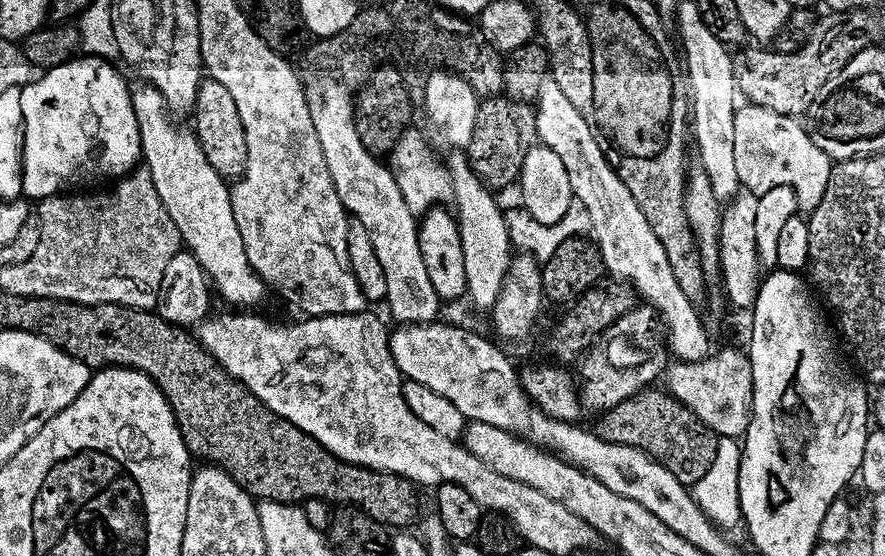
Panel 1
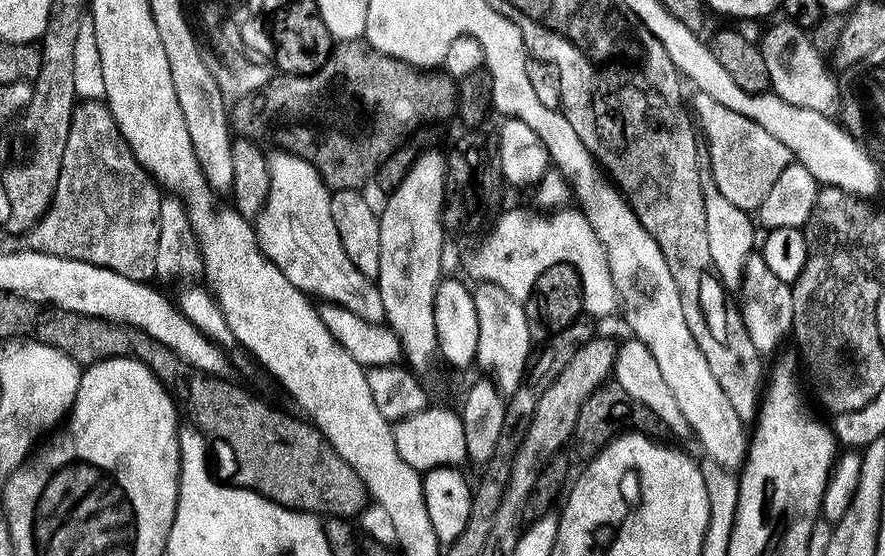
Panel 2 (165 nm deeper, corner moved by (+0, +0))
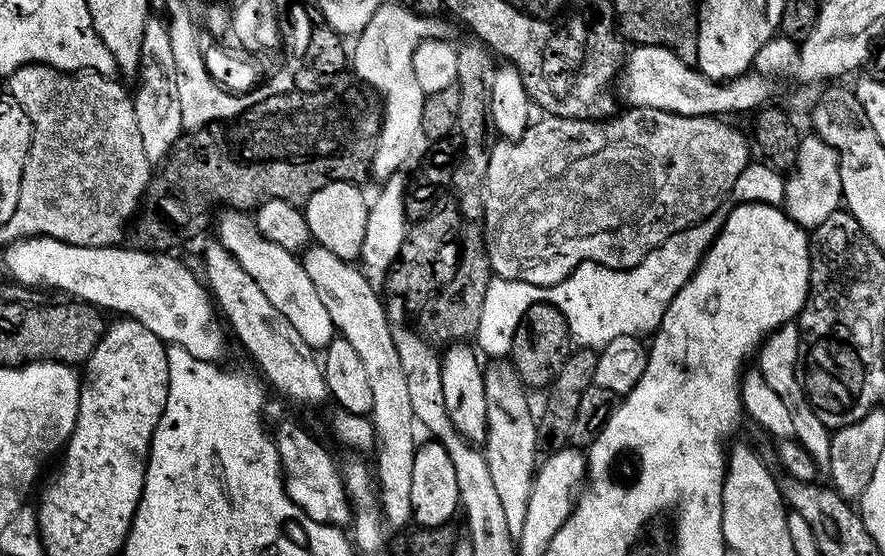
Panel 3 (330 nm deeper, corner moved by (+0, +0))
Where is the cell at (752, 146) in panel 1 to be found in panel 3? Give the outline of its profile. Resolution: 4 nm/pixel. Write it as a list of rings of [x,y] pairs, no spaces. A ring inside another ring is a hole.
[[[629,107],[628,112],[624,112],[619,116],[619,114],[613,115],[611,118],[601,118],[599,120],[567,120],[561,116],[554,116],[551,114],[541,115],[541,120],[537,122],[529,123],[528,129],[524,131],[522,136],[519,136],[516,140],[505,140],[503,138],[497,139],[496,144],[493,146],[493,153],[490,154],[490,166],[486,175],[486,194],[485,194],[485,210],[482,219],[482,227],[484,230],[484,247],[488,254],[488,265],[494,270],[495,275],[506,280],[521,280],[522,282],[530,283],[533,282],[537,284],[538,287],[545,290],[549,289],[553,284],[560,284],[563,279],[571,275],[579,264],[586,263],[590,261],[592,263],[598,263],[602,266],[612,267],[616,269],[629,269],[638,266],[646,258],[646,254],[650,254],[652,248],[658,247],[662,242],[666,242],[670,236],[678,233],[688,227],[692,227],[700,223],[701,221],[707,219],[711,215],[715,214],[717,210],[721,207],[720,199],[727,197],[732,191],[734,182],[742,170],[747,168],[750,163],[750,157],[748,157],[748,144],[750,148],[750,140],[747,136],[744,137],[742,133],[736,128],[731,128],[728,124],[723,124],[725,122],[723,119],[717,118],[715,116],[690,116],[682,115],[676,113],[670,113],[662,109],[652,109],[652,108],[642,108],[642,107]]]

